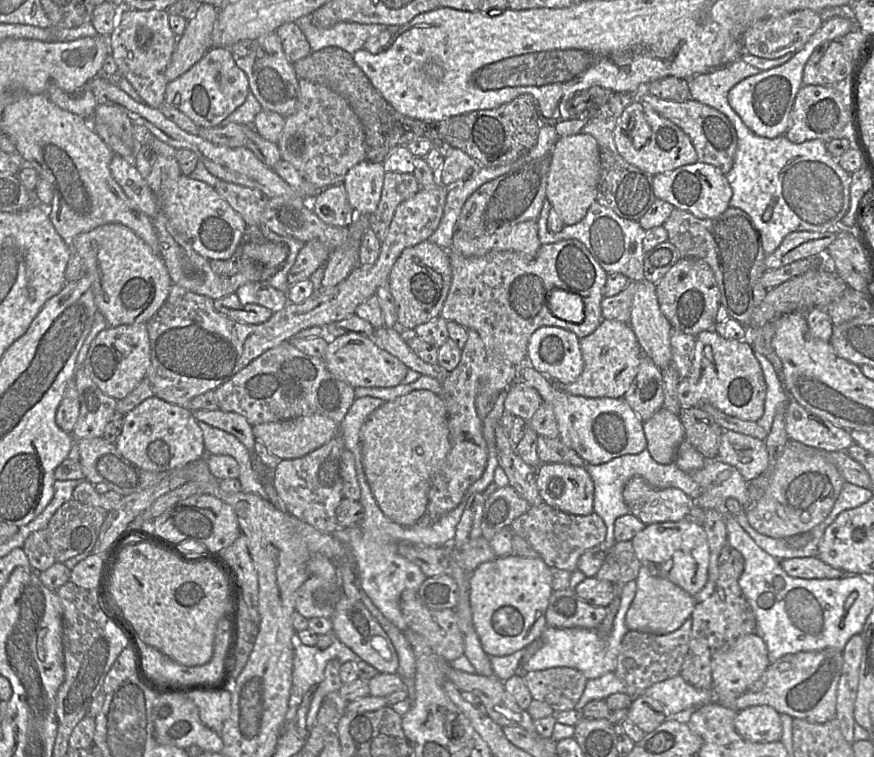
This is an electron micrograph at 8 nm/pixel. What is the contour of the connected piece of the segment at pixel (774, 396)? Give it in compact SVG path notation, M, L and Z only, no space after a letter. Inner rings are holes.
M754 351L754 355L760 363L767 386L764 412L756 423L768 434L771 431L773 419L777 413L778 407L787 404L789 397L771 362L758 351Z

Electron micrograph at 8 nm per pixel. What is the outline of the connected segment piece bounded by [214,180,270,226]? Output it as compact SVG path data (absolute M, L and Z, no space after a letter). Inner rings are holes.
M223 180L214 188L242 216L247 225L261 225L261 217L270 199L263 192Z

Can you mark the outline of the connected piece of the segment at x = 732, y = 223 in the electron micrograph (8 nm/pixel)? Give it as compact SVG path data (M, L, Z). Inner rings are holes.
M728 207L716 218L699 219L685 210L675 208L662 226L668 233L667 241L677 248L681 258L697 258L709 265L719 289L720 305L731 318L748 327L754 310L767 293L760 282L766 270L766 255L749 215L738 208Z

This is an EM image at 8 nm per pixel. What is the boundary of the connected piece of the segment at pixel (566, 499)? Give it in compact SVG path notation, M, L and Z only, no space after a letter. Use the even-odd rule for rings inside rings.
M540 464L536 483L543 501L560 511L574 515L594 512L594 483L584 467Z

